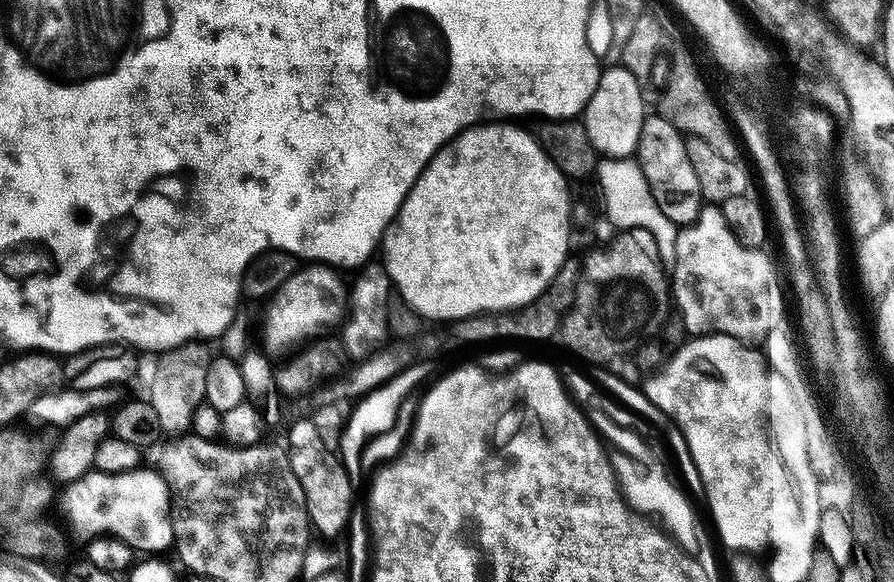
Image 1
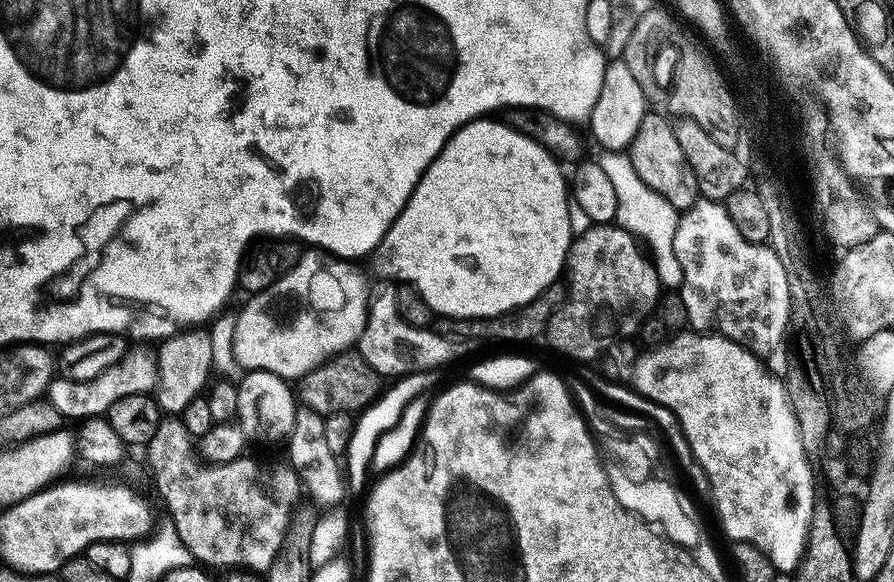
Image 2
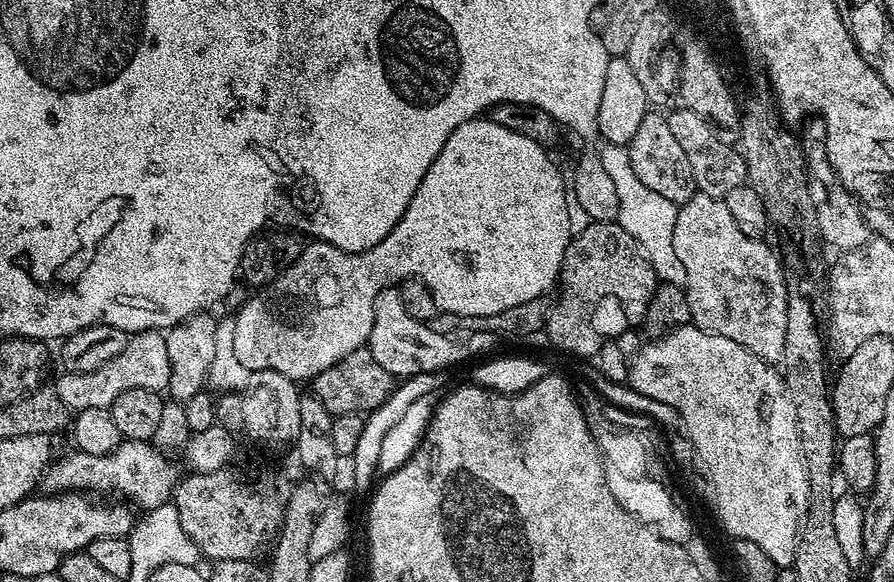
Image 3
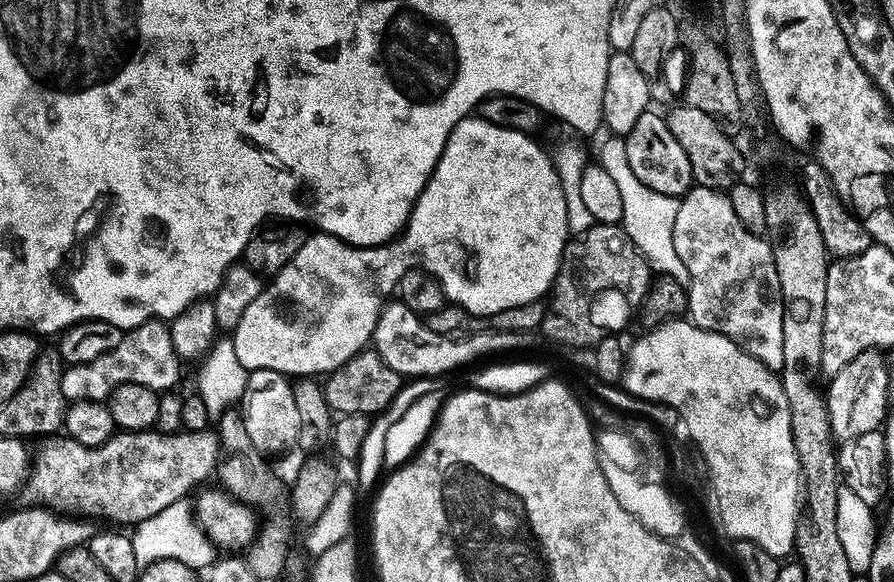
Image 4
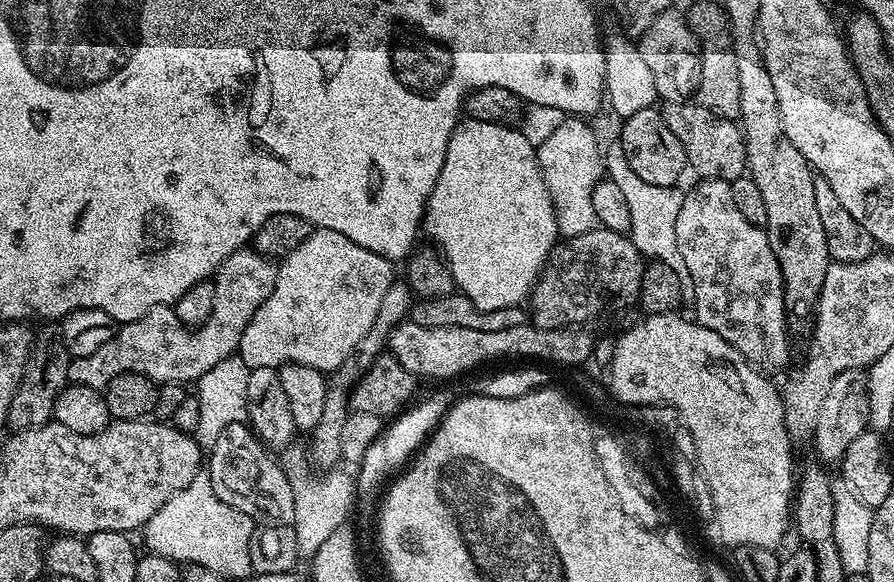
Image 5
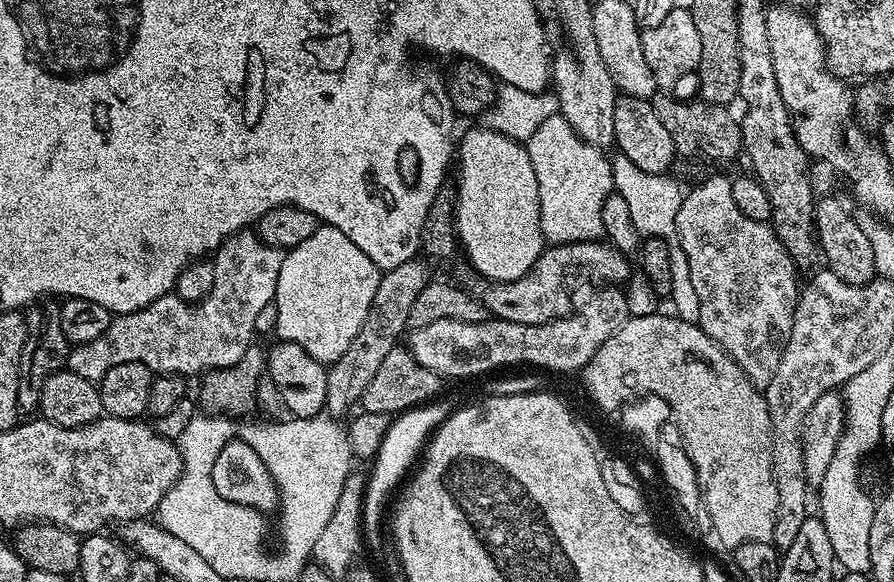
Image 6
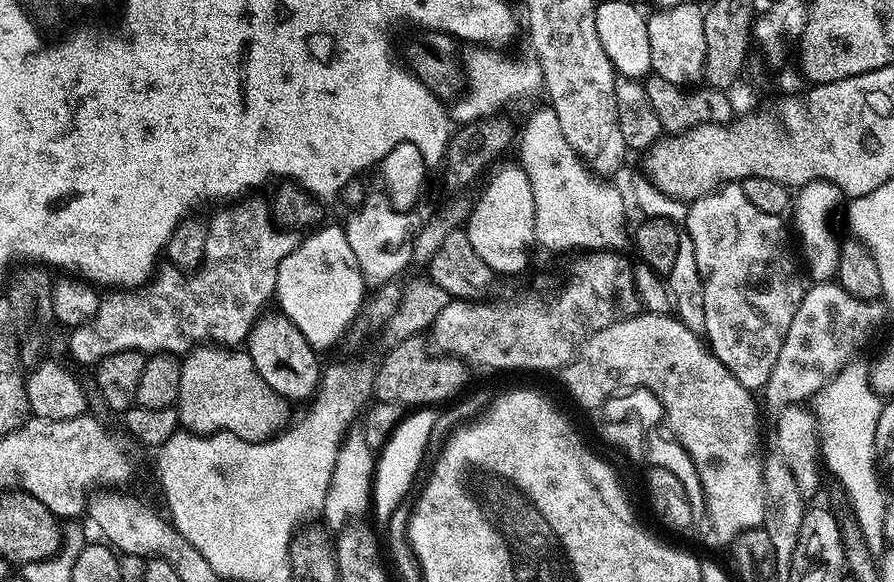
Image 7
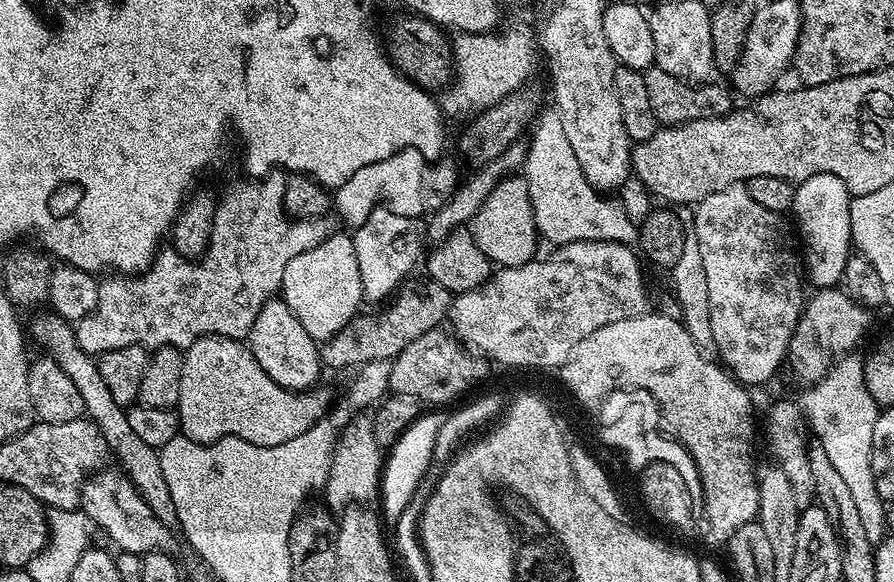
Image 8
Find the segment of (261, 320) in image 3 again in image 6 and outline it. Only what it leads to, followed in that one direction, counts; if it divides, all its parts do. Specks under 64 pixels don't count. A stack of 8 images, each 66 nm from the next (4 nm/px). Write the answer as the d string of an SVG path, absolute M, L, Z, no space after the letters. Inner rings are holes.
M483 126L472 128L458 140L460 173L454 177L457 200L455 202L455 235L468 255L467 263L479 276L489 281L507 281L522 278L546 247L540 225L538 181L531 166L527 147L504 133ZM320 227L310 234L306 242L287 249L283 253L284 261L278 270L278 286L276 287L276 332L280 340L289 340L305 348L319 364L330 366L346 351L346 346L354 342L354 334L362 330L362 322L366 322L367 311L370 310L374 294L377 293L382 269L376 265L342 230Z

